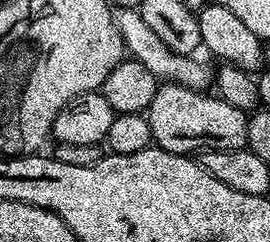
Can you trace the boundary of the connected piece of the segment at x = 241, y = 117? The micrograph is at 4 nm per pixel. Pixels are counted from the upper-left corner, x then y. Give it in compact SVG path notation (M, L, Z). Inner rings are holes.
M163 83L145 112L154 146L169 153L194 156L205 151L228 151L247 147L248 112L229 105L214 93L194 91L185 85Z

